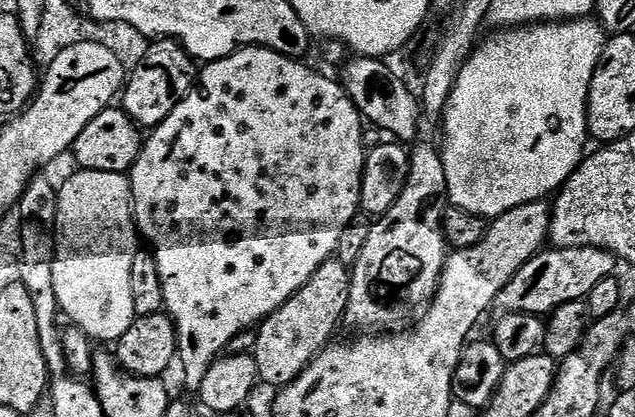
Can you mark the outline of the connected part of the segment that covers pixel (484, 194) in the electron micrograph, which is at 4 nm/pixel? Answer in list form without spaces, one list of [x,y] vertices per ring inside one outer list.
[[[591,17],[499,29],[491,34],[495,35],[484,38],[464,61],[441,120],[446,198],[459,210],[482,215],[487,221],[517,205],[546,200],[583,162],[583,146],[589,143],[587,98],[605,42],[602,26]]]

